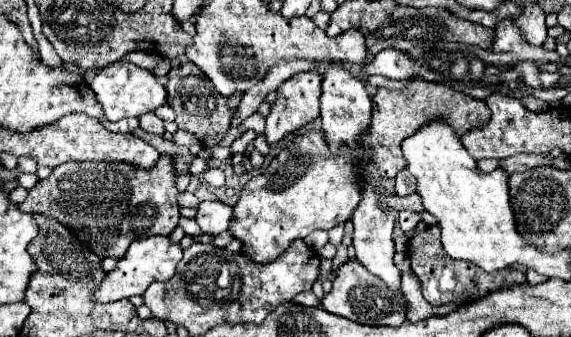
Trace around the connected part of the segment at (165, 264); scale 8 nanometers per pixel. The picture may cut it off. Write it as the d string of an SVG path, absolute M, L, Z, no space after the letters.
M153 235L153 237L145 237L145 239L135 239L131 243L131 247L127 249L125 257L117 263L117 267L113 271L107 273L107 277L95 291L95 301L107 303L107 301L141 295L153 281L169 281L175 275L175 267L179 263L181 255L183 255L183 251L181 251L179 243L173 243L169 237Z

